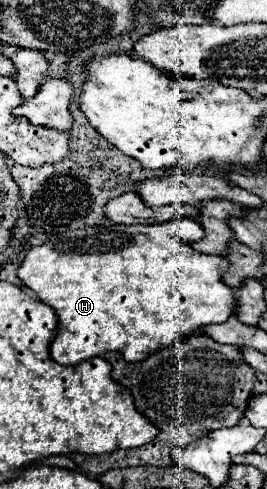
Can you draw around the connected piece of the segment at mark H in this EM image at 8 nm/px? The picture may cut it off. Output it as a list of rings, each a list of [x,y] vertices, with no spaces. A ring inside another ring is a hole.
[[[186,216],[150,226],[116,226],[106,220],[92,228],[68,230],[34,246],[20,264],[18,278],[38,300],[54,308],[58,316],[56,336],[50,342],[50,358],[58,364],[72,366],[108,350],[116,350],[126,362],[140,362],[148,358],[148,354],[162,350],[162,346],[172,346],[184,334],[194,334],[200,332],[202,326],[228,320],[228,316],[236,312],[236,298],[234,290],[220,278],[230,262],[224,256],[196,252],[190,242],[202,236],[204,230],[200,224]]]

